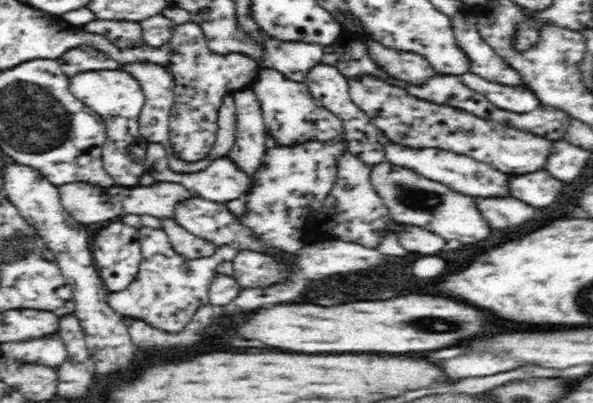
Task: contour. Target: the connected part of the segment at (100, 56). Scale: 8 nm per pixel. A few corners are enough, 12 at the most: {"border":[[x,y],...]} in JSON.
{"border":[[91,46],[65,52],[67,76],[89,70],[115,70],[119,64]]}

